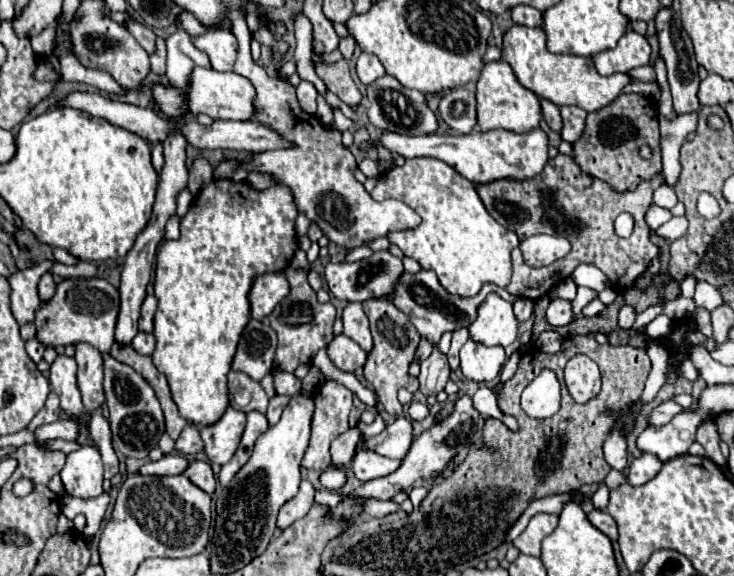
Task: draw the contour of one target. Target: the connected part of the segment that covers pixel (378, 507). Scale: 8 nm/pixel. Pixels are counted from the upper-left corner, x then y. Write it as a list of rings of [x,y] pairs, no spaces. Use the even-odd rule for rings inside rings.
[[[374,498],[362,500],[362,504],[366,506],[366,514],[374,516],[374,518],[382,518],[386,514],[400,510],[400,504],[396,504],[396,502],[382,502],[382,500],[374,500]]]

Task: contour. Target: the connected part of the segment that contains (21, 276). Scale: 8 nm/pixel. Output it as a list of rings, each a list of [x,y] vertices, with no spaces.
[[[44,260],[40,266],[36,268],[26,268],[26,270],[18,270],[12,274],[10,278],[10,286],[12,286],[12,314],[18,320],[20,326],[34,322],[34,314],[40,308],[40,298],[38,298],[38,280],[44,272],[48,272],[52,268],[52,260]]]

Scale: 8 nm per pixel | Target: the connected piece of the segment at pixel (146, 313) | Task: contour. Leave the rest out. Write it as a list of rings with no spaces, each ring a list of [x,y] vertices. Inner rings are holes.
[[[146,296],[144,304],[142,304],[142,310],[140,310],[140,332],[152,332],[154,312],[156,312],[156,298]]]

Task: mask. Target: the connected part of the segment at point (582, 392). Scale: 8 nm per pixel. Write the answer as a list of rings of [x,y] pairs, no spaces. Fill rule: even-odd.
[[[584,354],[574,356],[566,364],[564,378],[566,378],[568,392],[580,404],[588,402],[601,390],[601,374],[598,365]]]

